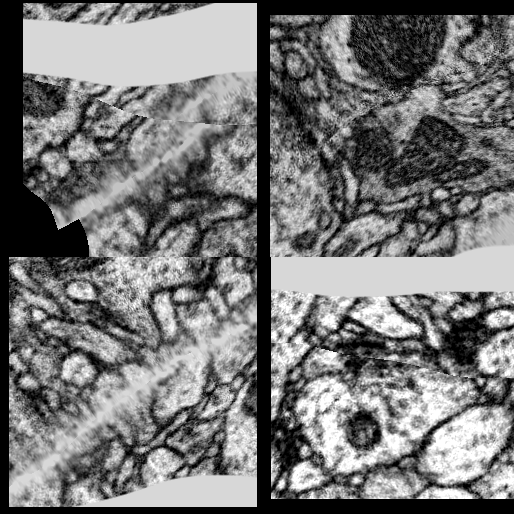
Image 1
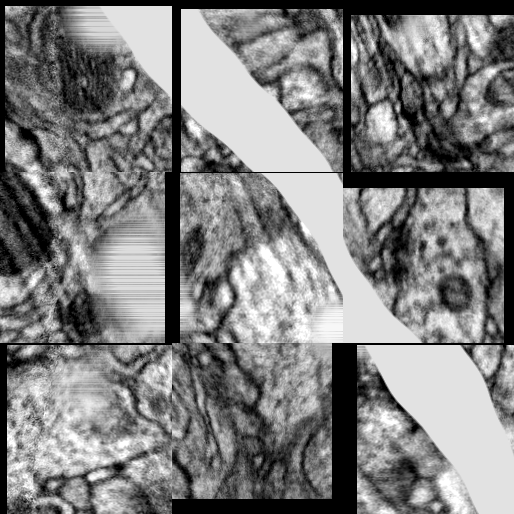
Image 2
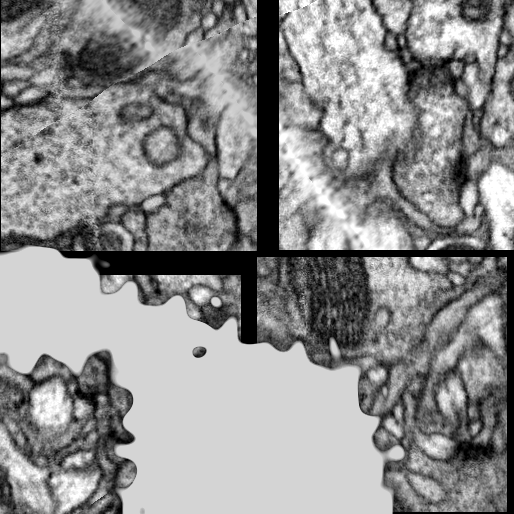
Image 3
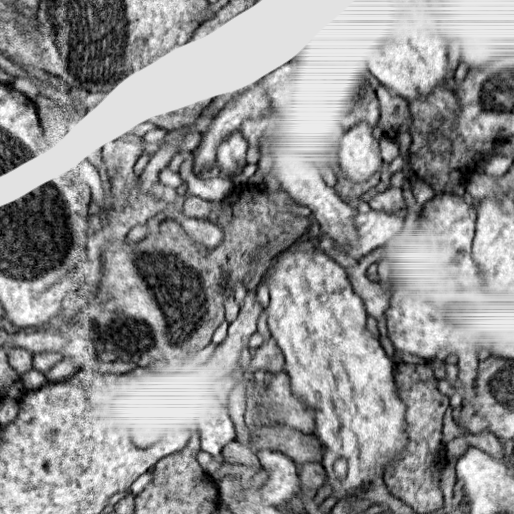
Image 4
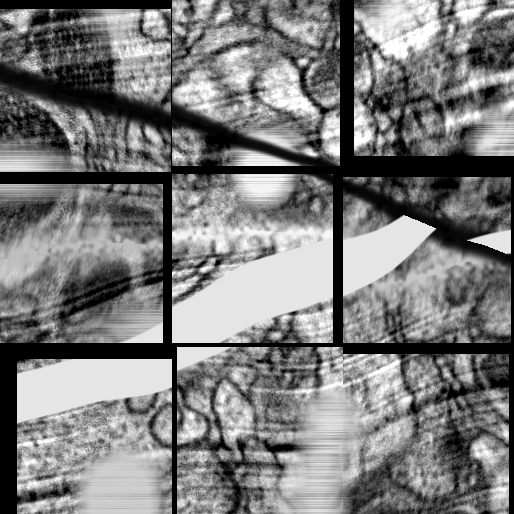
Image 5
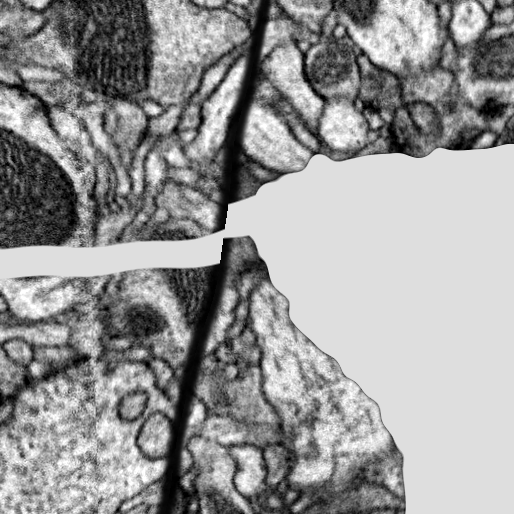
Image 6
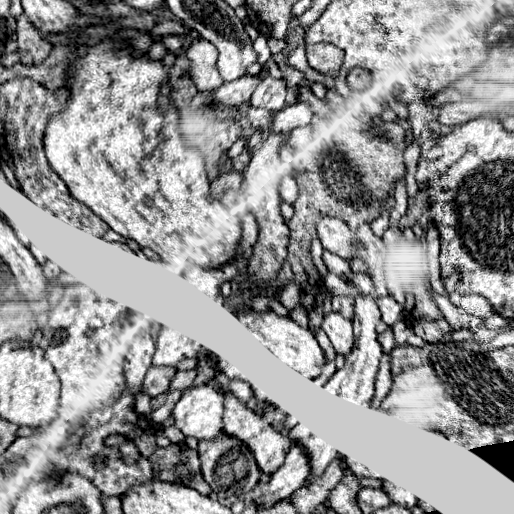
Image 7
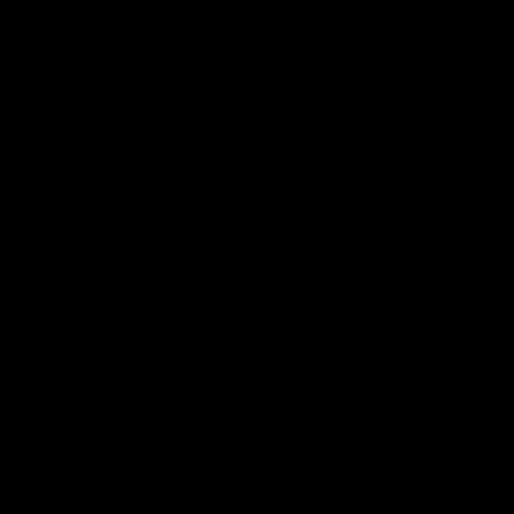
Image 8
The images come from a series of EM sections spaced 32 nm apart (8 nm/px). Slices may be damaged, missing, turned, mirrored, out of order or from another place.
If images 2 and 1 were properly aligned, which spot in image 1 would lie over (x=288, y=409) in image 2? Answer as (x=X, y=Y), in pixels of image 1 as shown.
(x=233, y=175)

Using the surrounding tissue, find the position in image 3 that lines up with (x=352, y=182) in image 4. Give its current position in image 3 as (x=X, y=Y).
(x=42, y=442)

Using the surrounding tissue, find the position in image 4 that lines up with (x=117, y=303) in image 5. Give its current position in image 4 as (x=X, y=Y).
(x=147, y=355)

